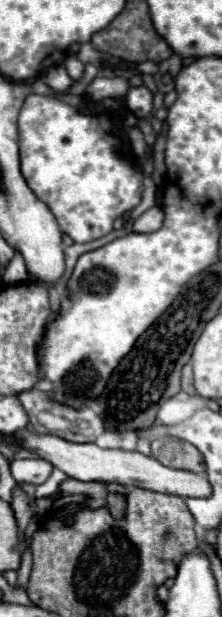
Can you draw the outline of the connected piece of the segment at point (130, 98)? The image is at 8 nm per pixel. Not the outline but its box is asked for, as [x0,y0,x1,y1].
[127,86,153,118]

